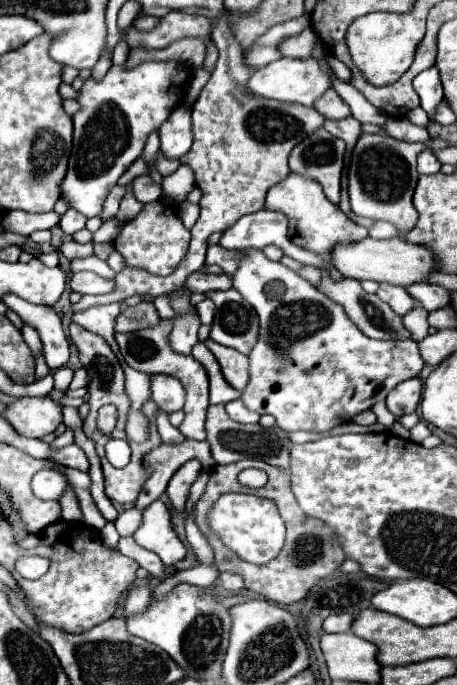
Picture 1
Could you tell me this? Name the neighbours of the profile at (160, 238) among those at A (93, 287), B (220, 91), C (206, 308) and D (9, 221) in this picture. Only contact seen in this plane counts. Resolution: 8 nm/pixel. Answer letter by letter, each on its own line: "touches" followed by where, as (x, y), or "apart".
A: apart
B: touches (168, 274)
C: apart
D: apart

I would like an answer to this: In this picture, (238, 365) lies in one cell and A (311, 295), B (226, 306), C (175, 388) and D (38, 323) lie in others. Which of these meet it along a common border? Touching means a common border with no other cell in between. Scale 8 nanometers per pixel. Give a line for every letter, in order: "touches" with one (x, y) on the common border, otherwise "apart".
A: touches (247, 372)
B: touches (227, 346)
C: apart
D: apart

